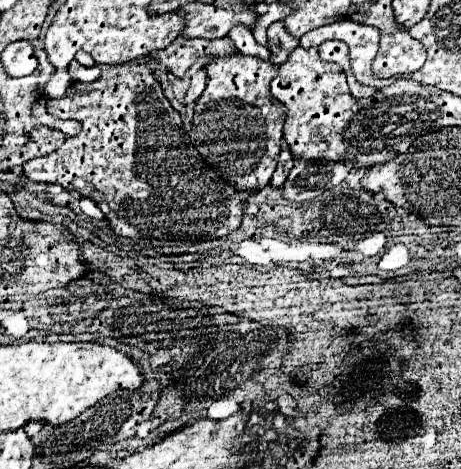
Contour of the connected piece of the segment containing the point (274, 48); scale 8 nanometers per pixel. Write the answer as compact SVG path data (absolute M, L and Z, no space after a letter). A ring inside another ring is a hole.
M282 21L272 23L272 29L268 29L268 49L272 51L272 63L280 65L290 55L290 51L298 47L298 39L292 37Z

